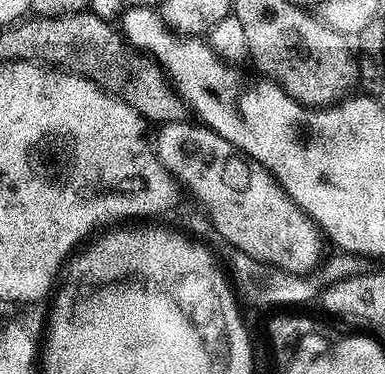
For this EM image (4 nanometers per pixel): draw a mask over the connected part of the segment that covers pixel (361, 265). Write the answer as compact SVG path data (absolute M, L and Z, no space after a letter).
M338 250L333 254L335 256L327 255L317 268L301 274L280 270L279 267L260 262L259 259L252 258L251 255L237 252L231 255L232 270L230 269L230 276L237 295L246 304L250 302L259 303L263 308L304 304L312 300L317 301L328 286L334 285L349 276L359 276L360 273L367 271L368 264L365 264L367 261L357 252Z

